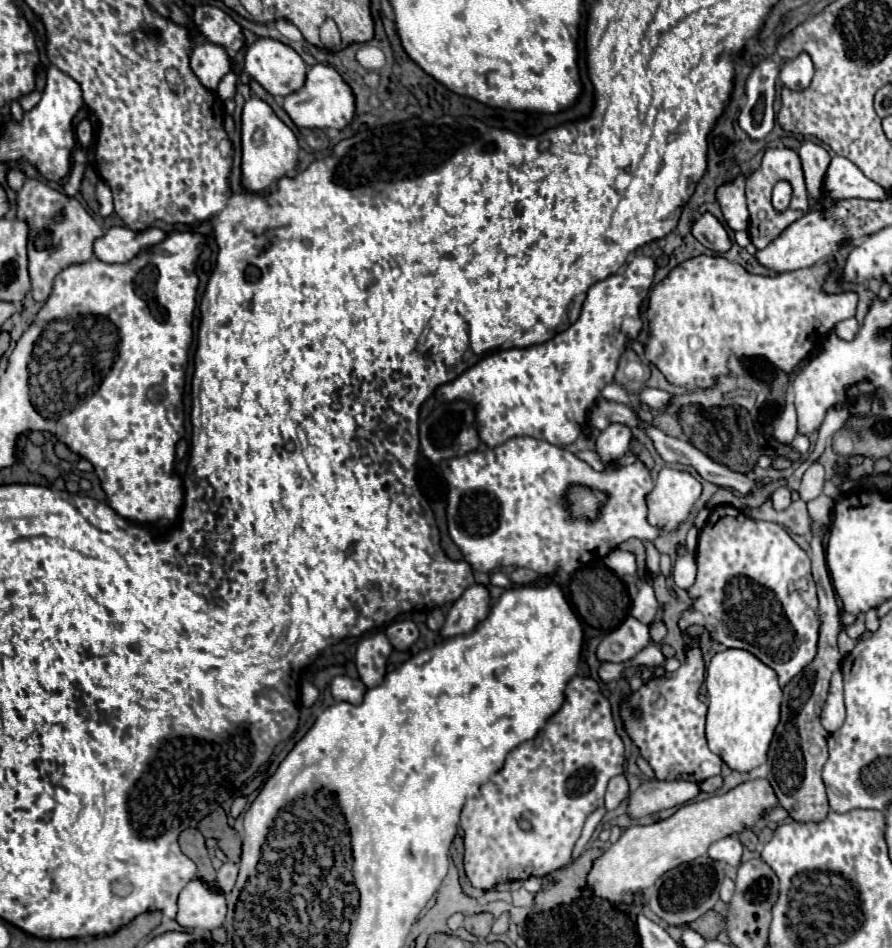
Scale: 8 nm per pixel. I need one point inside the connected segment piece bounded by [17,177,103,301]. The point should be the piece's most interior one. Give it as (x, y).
(61, 233)

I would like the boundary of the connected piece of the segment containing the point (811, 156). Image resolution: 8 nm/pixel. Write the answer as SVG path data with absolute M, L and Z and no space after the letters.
M803 141L799 147L799 157L803 163L803 173L807 181L807 191L809 191L809 201L815 209L821 209L829 201L819 201L821 197L821 181L827 171L827 165L831 161L831 155L817 143L813 141Z

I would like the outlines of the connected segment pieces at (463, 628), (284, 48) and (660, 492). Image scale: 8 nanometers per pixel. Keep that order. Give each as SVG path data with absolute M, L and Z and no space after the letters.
M475 583L473 587L465 589L463 597L453 603L451 611L447 613L447 621L441 629L441 635L455 637L471 633L471 629L475 629L475 625L479 625L479 621L483 621L487 613L491 613L489 589L481 583Z
M257 39L245 53L249 77L261 83L273 97L285 97L305 83L307 65L285 43L275 39Z
M665 467L647 495L647 521L663 533L677 531L687 521L699 495L701 483L695 477L687 471Z

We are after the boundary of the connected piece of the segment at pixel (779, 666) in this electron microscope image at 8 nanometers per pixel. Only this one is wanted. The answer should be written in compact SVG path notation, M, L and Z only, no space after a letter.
M719 505L713 509L713 513L709 515L705 527L701 529L699 535L699 543L697 543L697 581L693 587L689 587L689 595L693 599L693 609L685 611L681 617L681 629L687 629L689 625L703 625L711 631L711 637L717 639L719 643L723 643L725 647L737 647L737 649L745 649L749 653L753 653L755 657L759 657L765 665L769 665L771 669L777 671L779 675L779 685L785 687L785 683L789 683L805 665L809 665L817 653L817 631L819 631L819 619L817 619L817 593L815 593L815 583L811 577L811 559L809 555L785 533L785 529L781 529L781 525L777 523L769 523L769 521L755 521L743 515L743 511L731 507L731 505Z

